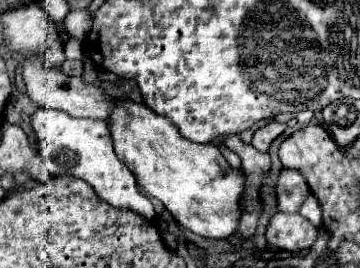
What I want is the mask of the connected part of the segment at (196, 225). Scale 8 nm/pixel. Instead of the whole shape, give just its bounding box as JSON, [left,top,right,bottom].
[111,102,247,238]

